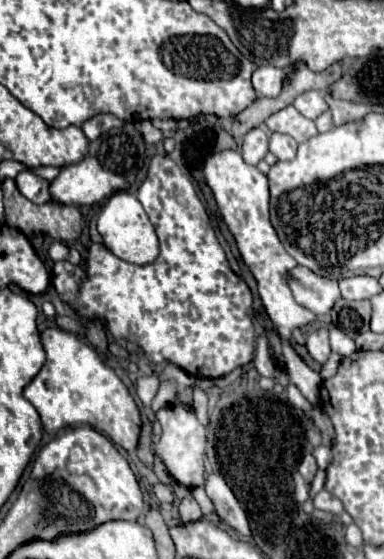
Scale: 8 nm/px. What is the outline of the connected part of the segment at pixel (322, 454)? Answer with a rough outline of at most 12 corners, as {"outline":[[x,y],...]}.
{"outline":[[317,446],[313,450],[319,468],[325,470],[331,462],[331,448]]}

